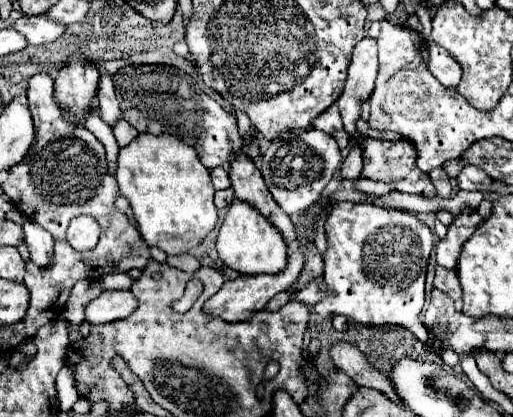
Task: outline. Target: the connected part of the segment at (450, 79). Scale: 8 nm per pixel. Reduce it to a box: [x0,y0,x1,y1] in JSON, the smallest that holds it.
[428,45,462,87]

